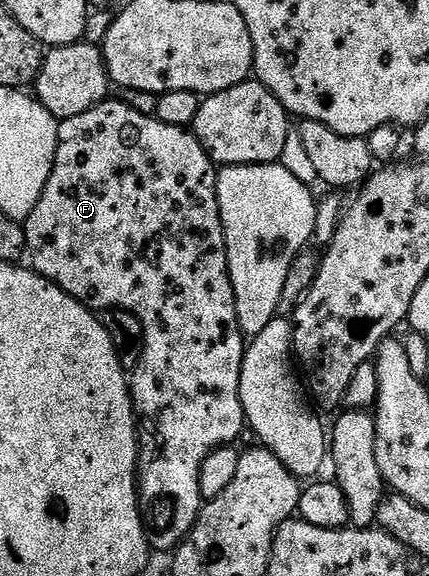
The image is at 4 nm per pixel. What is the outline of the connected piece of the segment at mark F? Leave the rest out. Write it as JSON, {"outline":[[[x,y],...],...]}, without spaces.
{"outline":[[[114,98],[106,99],[96,104],[91,110],[83,114],[75,114],[75,118],[67,118],[57,125],[57,149],[55,150],[55,162],[51,170],[51,178],[47,178],[47,186],[31,214],[25,221],[25,252],[29,256],[28,263],[33,271],[38,272],[43,278],[47,278],[53,284],[57,284],[71,298],[75,298],[87,308],[94,310],[108,310],[122,308],[135,318],[143,326],[143,354],[139,358],[137,367],[131,372],[131,391],[133,394],[133,410],[139,421],[137,435],[139,437],[139,455],[137,466],[142,481],[149,483],[153,496],[166,508],[165,516],[169,519],[169,525],[155,536],[155,544],[161,548],[176,549],[177,545],[188,536],[199,518],[203,501],[199,490],[199,470],[207,458],[207,454],[217,448],[232,445],[233,440],[241,436],[241,431],[246,431],[247,423],[244,414],[243,402],[240,401],[240,372],[241,363],[247,345],[246,337],[241,331],[237,321],[237,303],[229,277],[227,266],[227,250],[225,249],[225,235],[223,234],[223,222],[219,214],[219,202],[217,201],[217,174],[218,165],[205,153],[203,146],[197,141],[189,128],[179,126],[167,126],[164,122],[152,115],[144,116],[136,112],[129,104],[120,104]]]}

